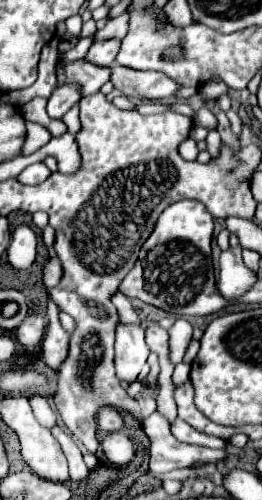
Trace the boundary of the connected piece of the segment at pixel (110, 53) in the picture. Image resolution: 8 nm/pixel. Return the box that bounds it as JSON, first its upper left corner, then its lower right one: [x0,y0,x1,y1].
[85,40,121,66]

